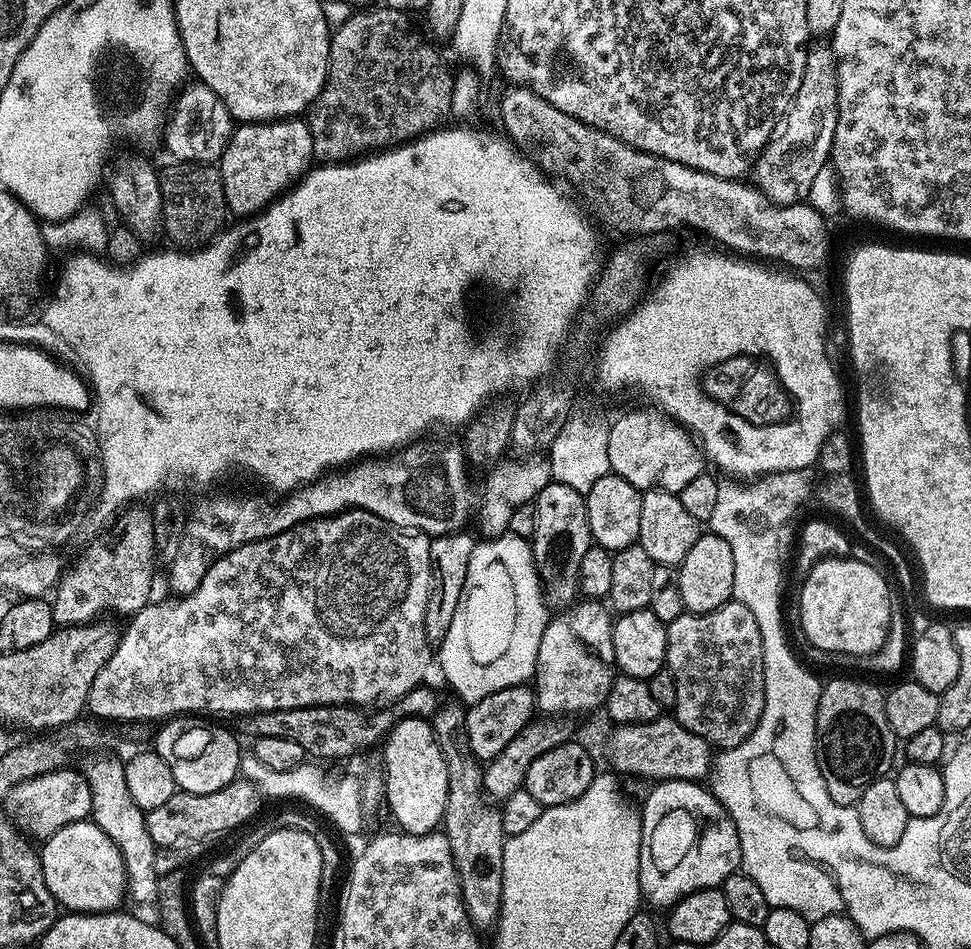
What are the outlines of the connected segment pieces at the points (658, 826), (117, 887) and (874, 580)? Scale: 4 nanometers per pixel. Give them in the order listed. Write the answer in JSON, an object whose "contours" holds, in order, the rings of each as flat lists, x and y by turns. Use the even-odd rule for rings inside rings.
{"contours":[[[661,780,653,788,656,789,645,798,644,804,642,803,642,815,640,818,640,829,642,830,642,838,640,839,640,894,647,903,649,900,654,907,668,910,671,909,673,904,677,904,679,900,686,898,692,892,697,892,703,888,720,888,727,876,737,872,740,868,740,839,730,814,703,783,691,780]],[[91,819,79,820,70,826,62,826,62,830,58,830,53,836,43,841,41,848,44,849,39,849,38,855,42,874,46,878,46,886,50,894,61,909,71,910,76,914,110,912,119,909,123,905,120,903,125,903,128,878,122,854,118,846,114,846,114,842,110,842,110,838,106,838,106,834,97,824,93,824]],[[837,558,835,560,823,560,814,565,810,570,808,576,803,577,802,583,804,584,800,588,800,624,804,627,804,636,813,644,816,648,821,648,824,652,841,652,844,658,849,656,859,656,861,658,867,658,872,653,877,652,880,647,886,642,888,637,888,627,892,624,892,617,894,615,894,609,892,609,892,599,894,599,894,593,888,588,888,583,884,577,883,571,879,567,877,569,872,564,867,564,864,560,856,560,857,558]]]}

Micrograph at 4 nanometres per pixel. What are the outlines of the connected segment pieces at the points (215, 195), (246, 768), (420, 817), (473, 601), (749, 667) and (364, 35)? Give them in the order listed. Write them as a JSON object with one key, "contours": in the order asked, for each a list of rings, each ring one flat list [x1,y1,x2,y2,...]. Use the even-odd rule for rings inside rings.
{"contours":[[[179,161,162,168,158,175,163,202,162,230,175,243,173,245,182,250,198,250,215,239,228,216,219,167]],[[246,754,241,757,240,772,245,779,249,779,256,785,261,795,300,800,326,815,340,831,346,834,356,833,362,826,363,816,366,815,366,809,361,802,361,781,348,776,338,782,332,782,320,769,316,768,318,766,315,763,312,763,313,765,311,763,299,764,293,770,276,771,262,765,256,756]],[[408,716,393,726,384,746,384,799,399,827,409,836,425,836,441,827,446,810,446,762,431,723,419,716]],[[505,534,484,538,476,545,476,549,470,554,468,565,466,566,466,582,462,590,462,598,458,602,458,610,454,610,454,622,450,622,450,630,446,630,446,638,439,641,440,648,440,668,444,671,444,676,465,705,471,706,482,702,486,694,494,694,496,688,509,688,515,684,528,684,536,675,536,659,538,658,538,646,542,642,542,634,546,630,550,619,550,609,544,603,544,590,540,582,540,576,536,573,536,563,532,557,531,543,523,536,513,536]],[[733,598,727,600,722,606,718,606,718,610,710,610,709,612,689,612,686,610,681,616,674,618,666,627,668,629,666,668,667,671,671,672,676,683,674,719,682,726,686,726,686,730,698,734,698,738,702,738,713,749,723,750,738,746,752,733,754,726,760,721,760,715,764,709,764,647,762,646,762,630,758,630,758,622,754,619,750,606,746,606]],[[372,8,369,12,353,11,346,22,335,25,331,33,330,54,328,55,328,81,324,83,324,89,318,94,318,98,308,109,306,113,306,123,310,130,312,139,312,155,321,165,331,166,333,164,343,164,345,162,355,161,357,158,367,157,369,154,375,154,381,150,391,150,399,145,408,143,418,136,423,136,435,129,443,116,447,117,451,113,450,94,452,93,453,73,448,72,446,65,440,61,440,56,424,41,425,33,412,25,413,17,409,13,400,11,399,8]]]}

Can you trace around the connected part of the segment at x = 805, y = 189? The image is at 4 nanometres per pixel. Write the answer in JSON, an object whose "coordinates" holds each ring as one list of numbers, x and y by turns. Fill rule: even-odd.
{"coordinates":[[829,47,809,49,801,85,773,129,767,146,752,166,755,187,778,205,796,204,807,199,815,175,831,159,834,130,837,129,837,78,835,56]]}

